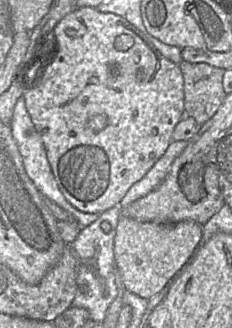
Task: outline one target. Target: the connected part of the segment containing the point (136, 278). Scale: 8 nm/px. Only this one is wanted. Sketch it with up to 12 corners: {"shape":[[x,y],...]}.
{"shape":[[120,215],[124,289],[150,299],[202,243],[194,221]]}

